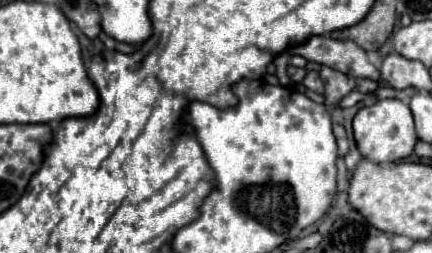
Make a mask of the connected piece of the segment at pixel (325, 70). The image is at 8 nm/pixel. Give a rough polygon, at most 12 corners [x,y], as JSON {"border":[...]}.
{"border":[[329,66],[321,68],[327,106],[335,108],[357,80]]}

